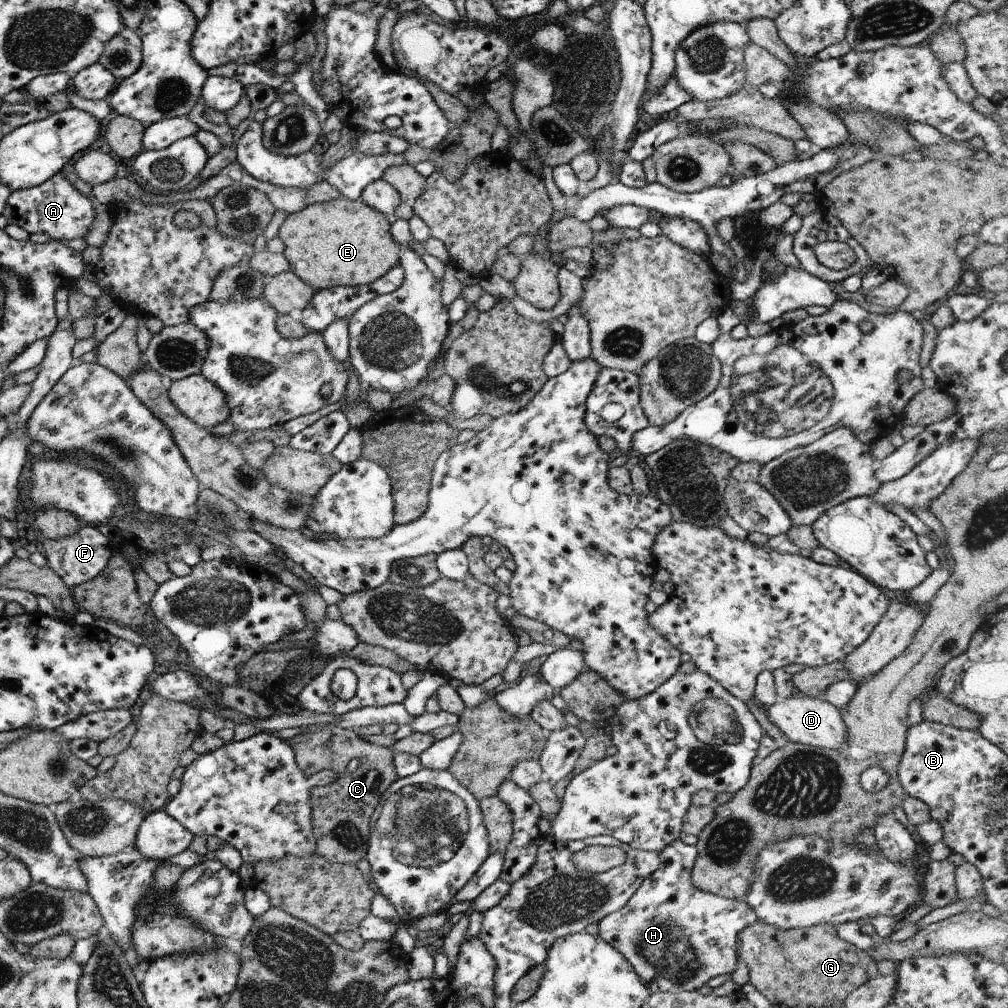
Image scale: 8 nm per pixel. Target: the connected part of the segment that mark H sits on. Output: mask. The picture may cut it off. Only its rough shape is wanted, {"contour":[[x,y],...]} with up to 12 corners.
{"contour":[[694,846],[657,869],[597,935],[650,993],[736,968],[743,900],[693,887]]}

